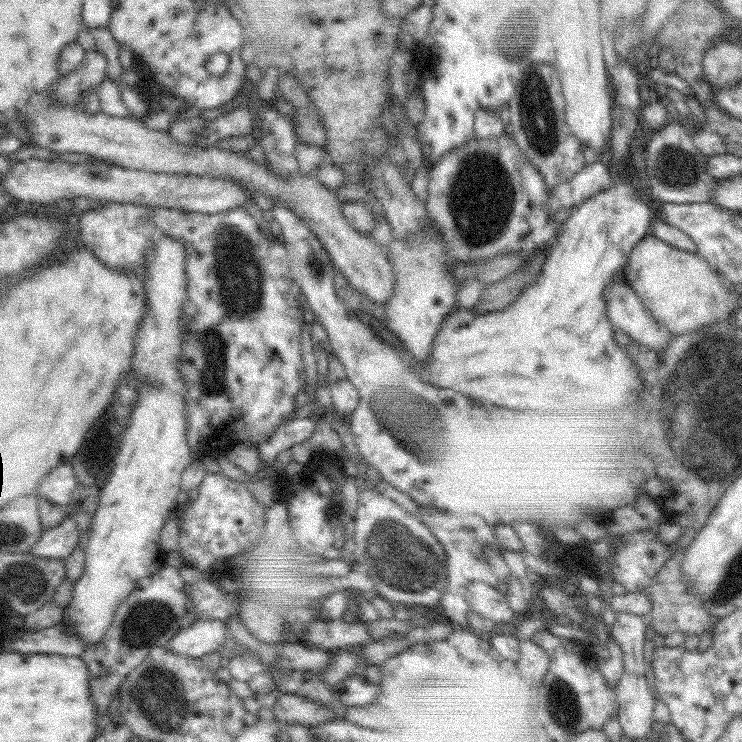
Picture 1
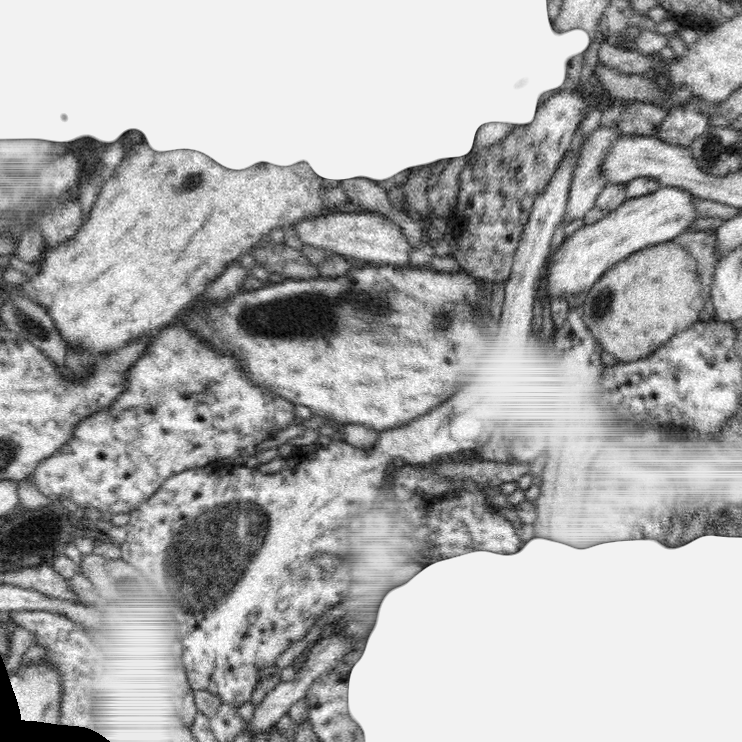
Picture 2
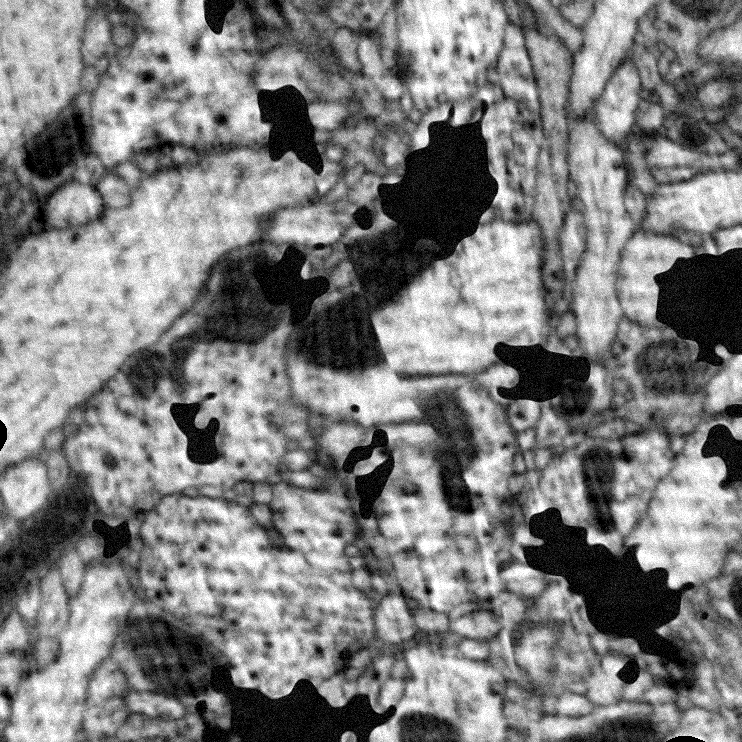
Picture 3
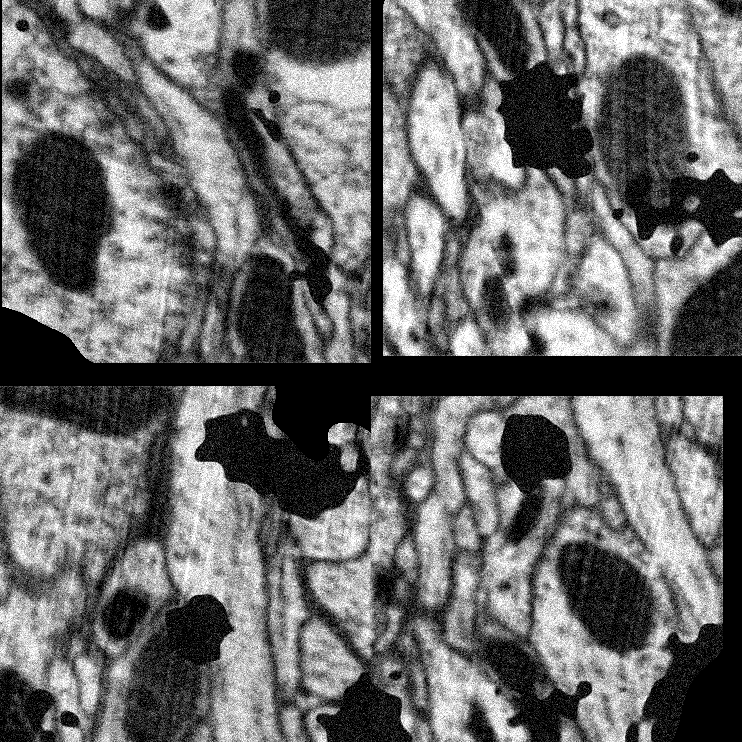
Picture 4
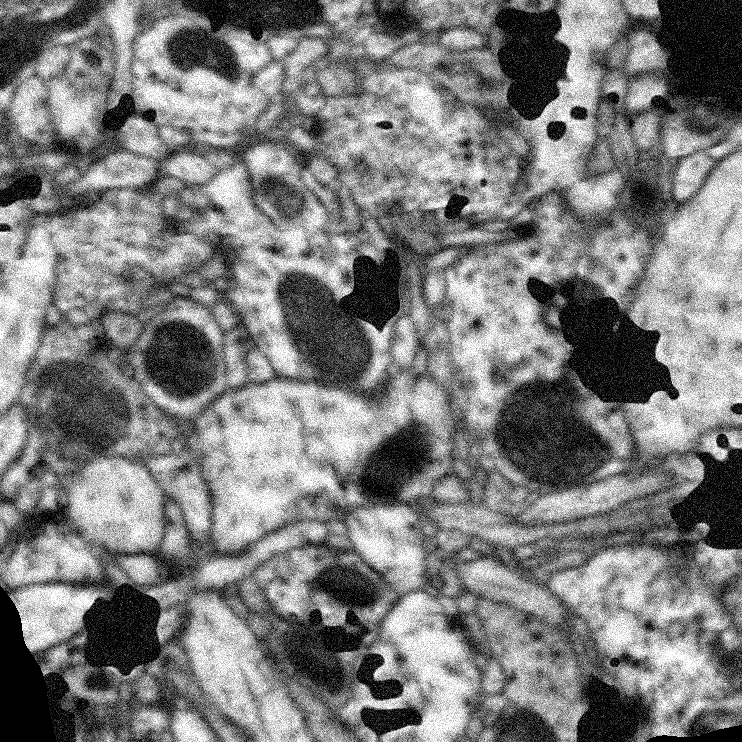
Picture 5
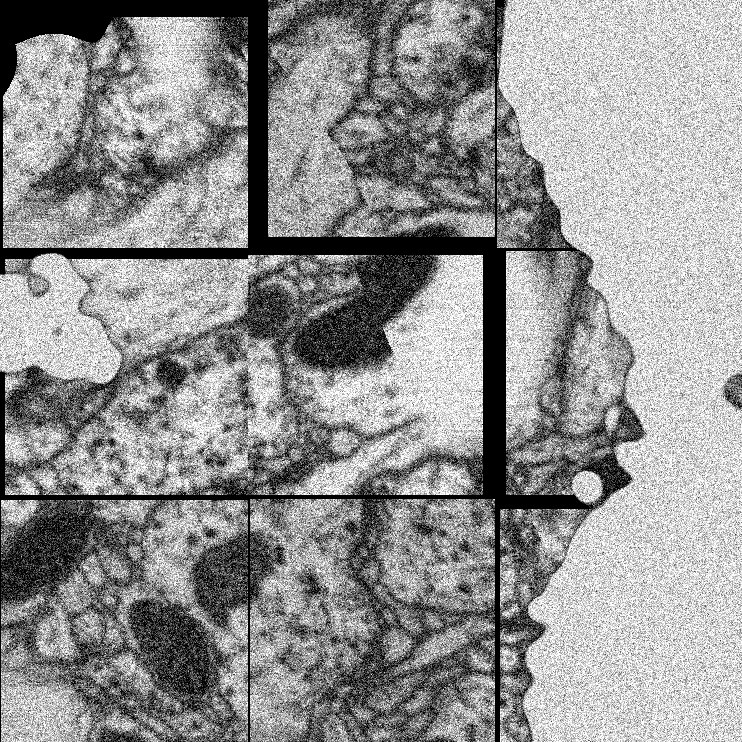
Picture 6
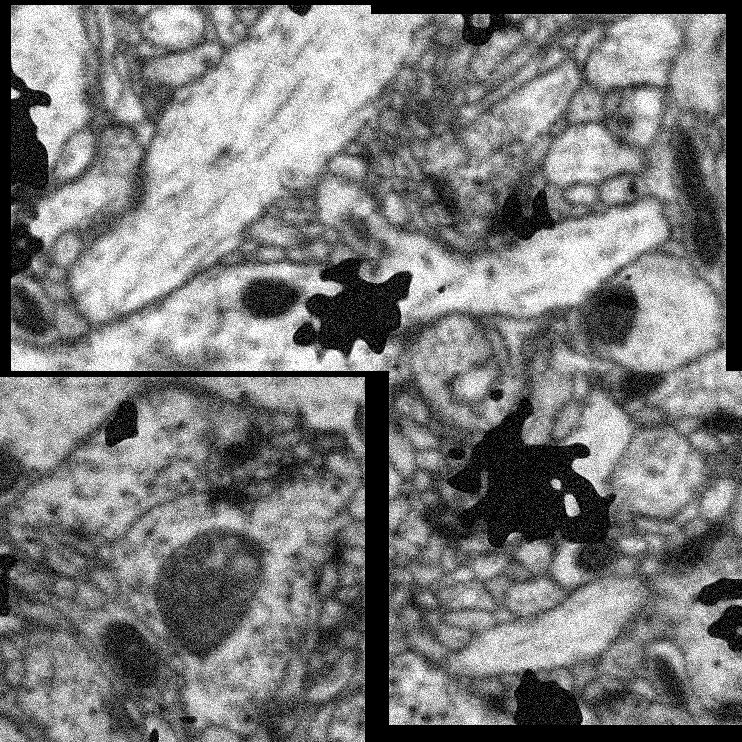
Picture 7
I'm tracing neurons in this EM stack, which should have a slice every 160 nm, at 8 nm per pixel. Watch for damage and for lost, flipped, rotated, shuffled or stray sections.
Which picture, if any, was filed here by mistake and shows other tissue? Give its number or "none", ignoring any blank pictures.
4

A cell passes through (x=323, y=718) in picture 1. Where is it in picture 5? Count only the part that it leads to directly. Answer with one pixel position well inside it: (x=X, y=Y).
(x=309, y=50)

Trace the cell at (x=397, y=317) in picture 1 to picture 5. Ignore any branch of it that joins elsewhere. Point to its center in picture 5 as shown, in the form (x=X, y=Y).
(x=385, y=538)

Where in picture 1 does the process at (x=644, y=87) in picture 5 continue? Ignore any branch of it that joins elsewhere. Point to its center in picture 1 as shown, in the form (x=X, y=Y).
(x=58, y=542)

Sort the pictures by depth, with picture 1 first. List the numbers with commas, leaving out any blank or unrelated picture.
1, 5, 3, 6, 2, 7

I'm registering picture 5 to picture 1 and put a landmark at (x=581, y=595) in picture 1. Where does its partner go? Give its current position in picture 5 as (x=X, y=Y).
(x=90, y=199)

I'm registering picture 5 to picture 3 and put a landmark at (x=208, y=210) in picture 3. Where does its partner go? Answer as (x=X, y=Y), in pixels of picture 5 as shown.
(x=635, y=494)

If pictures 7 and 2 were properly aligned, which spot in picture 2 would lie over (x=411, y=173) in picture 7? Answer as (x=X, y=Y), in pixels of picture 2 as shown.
(x=430, y=194)

